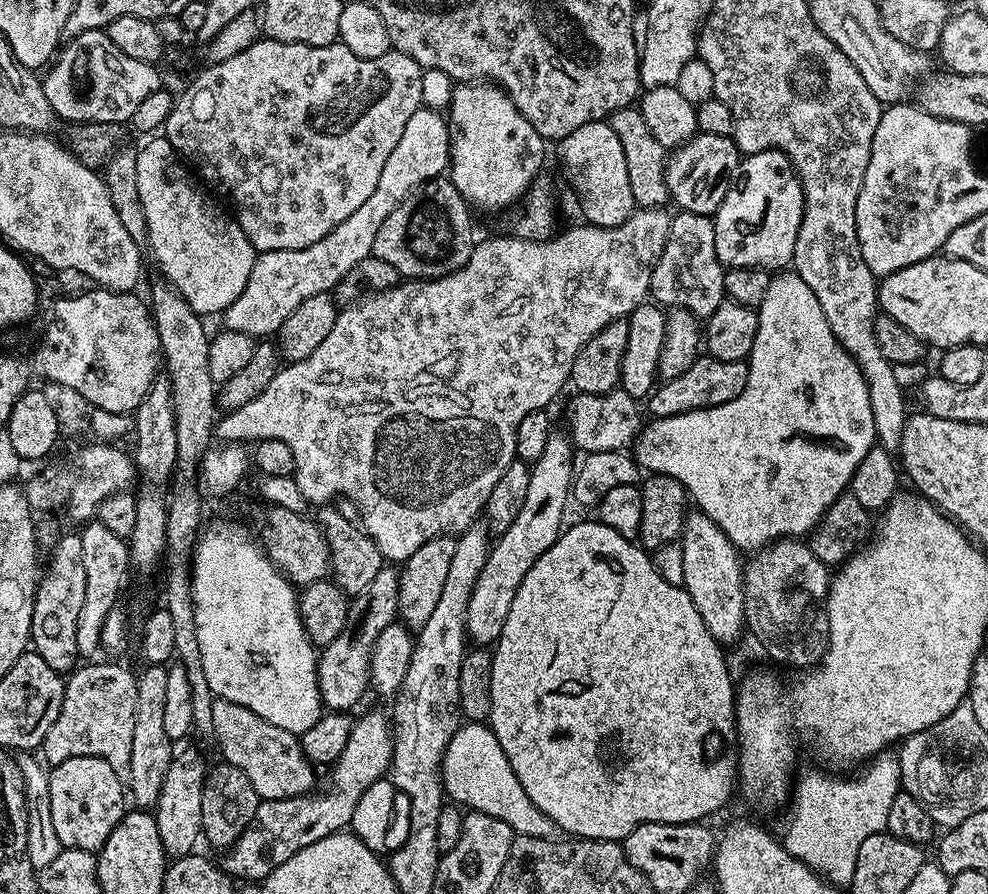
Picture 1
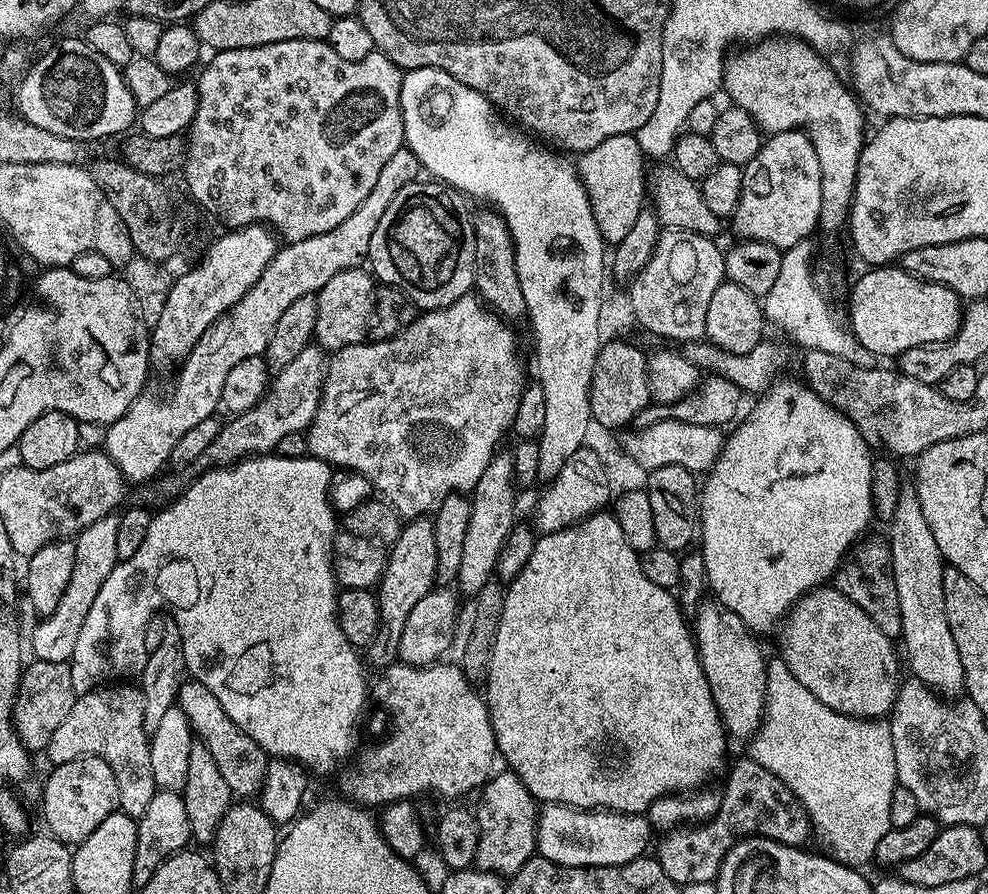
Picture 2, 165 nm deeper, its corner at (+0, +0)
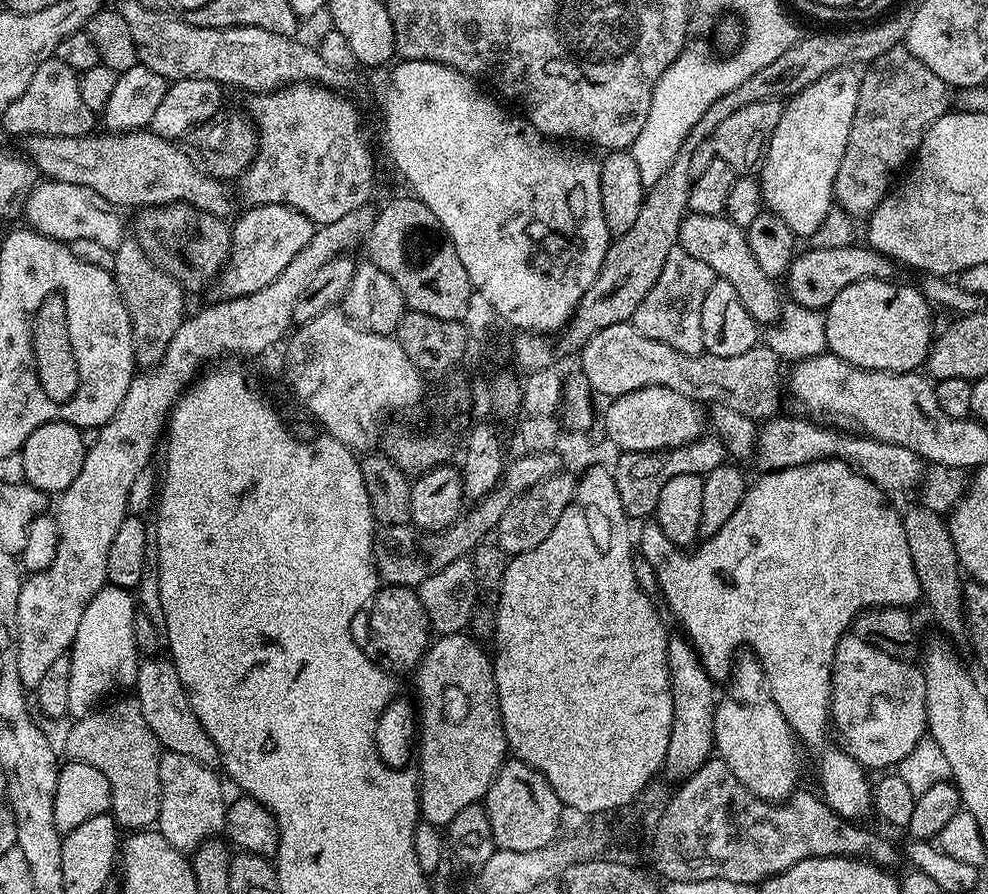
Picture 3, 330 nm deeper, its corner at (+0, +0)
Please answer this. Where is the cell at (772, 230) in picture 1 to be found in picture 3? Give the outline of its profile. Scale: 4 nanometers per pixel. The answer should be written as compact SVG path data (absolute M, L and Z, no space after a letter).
M855 67L834 70L791 97L784 104L782 118L778 118L778 126L774 126L774 138L770 138L770 146L758 173L760 189L764 195L765 209L778 214L778 218L782 218L786 226L790 226L797 238L811 238L818 226L822 226L829 212L833 211L836 175L842 166L842 154L846 154L846 142L850 126L854 122L859 89L860 76Z

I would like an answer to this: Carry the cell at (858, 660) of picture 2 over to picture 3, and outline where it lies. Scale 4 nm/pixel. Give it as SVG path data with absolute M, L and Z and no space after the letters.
M845 634L834 650L830 720L835 731L837 728L844 735L844 740L848 743L845 744L847 751L856 757L857 762L864 769L895 769L918 746L920 740L925 739L928 732L926 678L923 671L915 663L890 658L890 654L882 654L882 650L870 646L870 642L851 634Z

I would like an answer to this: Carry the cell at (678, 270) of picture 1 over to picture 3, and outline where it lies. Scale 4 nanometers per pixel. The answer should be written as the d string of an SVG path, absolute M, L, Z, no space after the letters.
M677 246L670 250L670 255L662 266L662 274L658 274L658 282L650 286L650 294L642 298L642 306L638 306L630 323L642 334L646 334L646 338L666 342L666 346L674 346L674 350L682 354L701 355L704 352L702 302L706 302L706 294L713 279L710 266Z

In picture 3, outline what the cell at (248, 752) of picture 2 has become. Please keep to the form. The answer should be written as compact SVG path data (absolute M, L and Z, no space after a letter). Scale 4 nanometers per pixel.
M144 658L140 660L137 678L134 685L135 703L140 706L142 718L146 718L146 726L158 738L161 749L186 754L186 758L194 758L199 764L215 765L220 755L202 722L192 712L188 704L188 695L178 678L178 670L171 659Z

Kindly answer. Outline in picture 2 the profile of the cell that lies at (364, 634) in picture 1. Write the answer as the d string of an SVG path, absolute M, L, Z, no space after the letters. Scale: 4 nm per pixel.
M428 518L409 519L401 527L399 538L387 553L384 573L380 576L380 583L375 589L380 625L378 634L367 646L366 660L369 665L372 663L376 670L383 670L397 663L402 626L406 626L406 618L410 618L410 610L414 610L414 605L420 599L426 598L428 592L433 591L437 570L438 542L433 521Z

